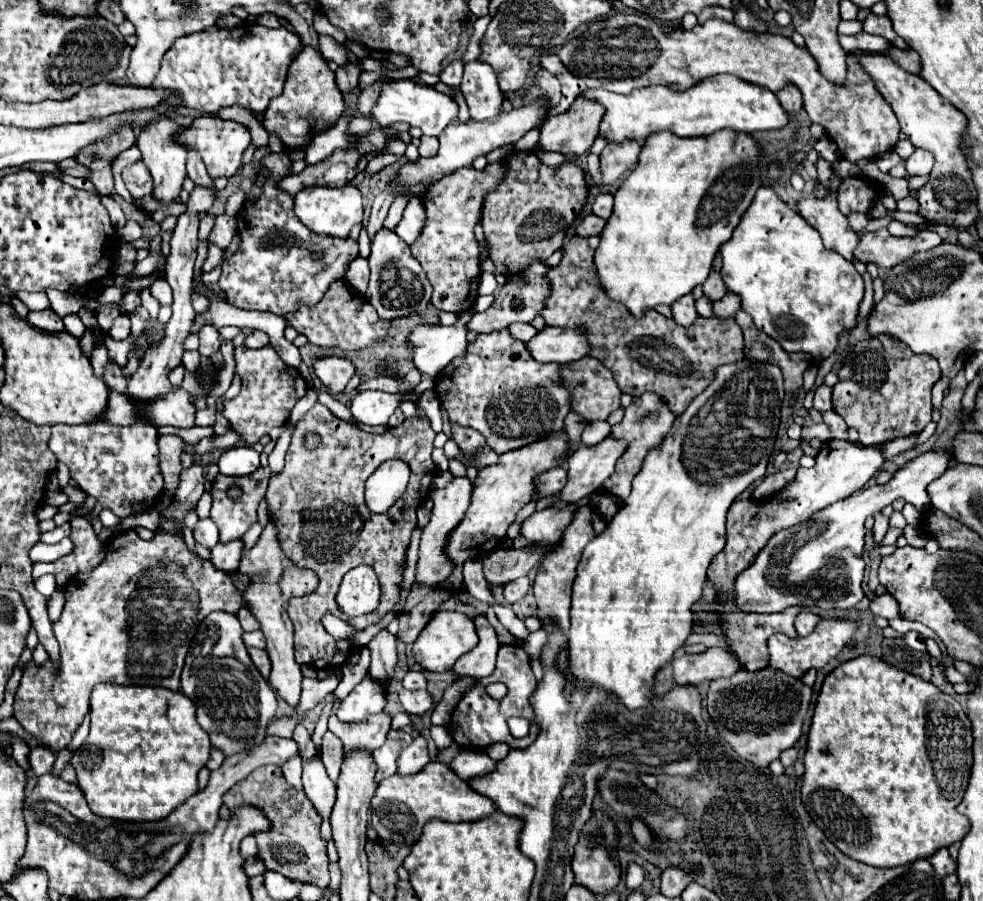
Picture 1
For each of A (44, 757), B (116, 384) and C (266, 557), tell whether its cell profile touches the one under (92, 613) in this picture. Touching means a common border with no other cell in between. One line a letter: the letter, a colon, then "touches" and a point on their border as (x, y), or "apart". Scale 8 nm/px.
A: touches (47, 749)
B: apart
C: touches (241, 597)

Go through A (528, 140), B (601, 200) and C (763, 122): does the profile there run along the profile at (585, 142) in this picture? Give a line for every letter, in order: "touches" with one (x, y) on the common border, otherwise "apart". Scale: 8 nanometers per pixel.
A: touches (538, 140)
B: apart
C: touches (602, 111)

